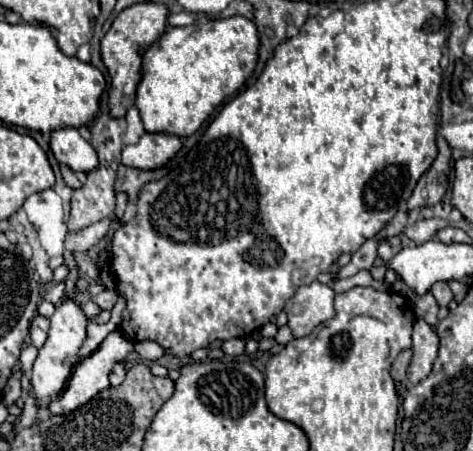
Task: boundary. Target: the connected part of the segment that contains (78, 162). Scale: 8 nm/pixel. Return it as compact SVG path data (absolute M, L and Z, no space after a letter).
M61 128L51 132L49 148L57 162L67 164L75 172L89 172L97 166L97 154L93 154L93 146L75 128Z

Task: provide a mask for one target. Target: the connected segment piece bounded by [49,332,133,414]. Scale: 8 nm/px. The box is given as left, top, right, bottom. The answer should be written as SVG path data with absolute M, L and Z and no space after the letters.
M111 332L99 344L99 348L93 354L89 354L87 358L83 358L83 360L79 360L75 364L75 368L71 372L71 378L67 380L67 386L63 388L63 392L49 402L49 412L51 414L67 414L67 412L75 410L77 406L83 406L85 402L89 402L89 398L99 394L103 388L109 388L109 372L111 372L113 364L117 360L123 360L131 350L133 350L133 342L131 340L127 340L121 332Z

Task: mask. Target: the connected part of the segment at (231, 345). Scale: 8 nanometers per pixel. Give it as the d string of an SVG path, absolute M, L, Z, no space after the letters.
M233 338L233 340L225 340L223 342L223 352L231 354L231 356L239 356L245 352L245 338Z

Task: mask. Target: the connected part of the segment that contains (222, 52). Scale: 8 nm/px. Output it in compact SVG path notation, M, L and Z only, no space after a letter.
M231 16L221 20L209 20L205 24L191 26L169 26L163 36L153 42L145 54L141 64L141 80L137 84L135 106L143 120L147 132L167 132L177 136L191 136L199 130L199 126L215 112L221 100L233 96L253 74L257 64L257 28L245 16Z

